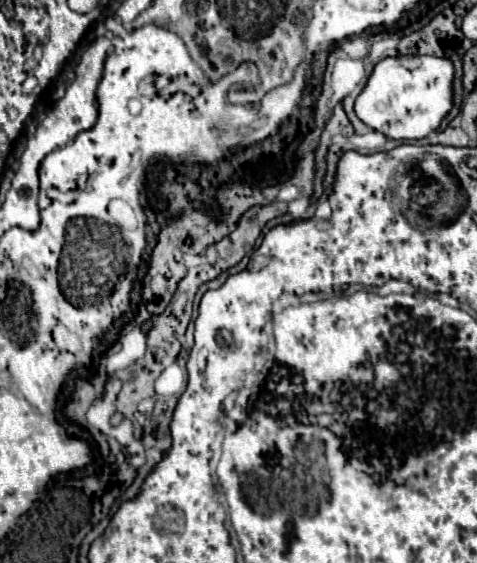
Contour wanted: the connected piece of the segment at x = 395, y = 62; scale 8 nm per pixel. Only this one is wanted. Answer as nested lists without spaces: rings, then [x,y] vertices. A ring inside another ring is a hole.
[[[388,57],[374,65],[366,87],[355,101],[354,110],[368,127],[384,133],[390,139],[418,141],[436,131],[452,109],[452,81],[454,65],[446,57]]]

